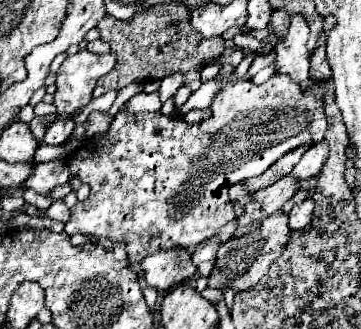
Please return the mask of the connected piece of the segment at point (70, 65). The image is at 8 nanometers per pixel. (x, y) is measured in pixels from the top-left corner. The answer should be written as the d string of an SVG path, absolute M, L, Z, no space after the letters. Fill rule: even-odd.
M79 50L69 56L61 68L57 70L57 92L53 96L53 104L59 116L69 116L89 104L93 98L91 92L95 82L113 70L115 54L93 54L89 50Z

